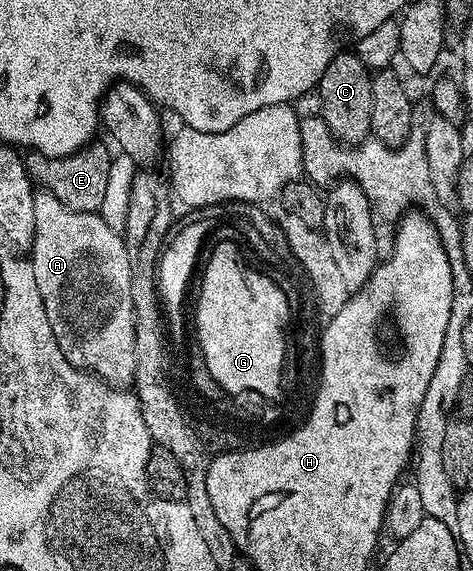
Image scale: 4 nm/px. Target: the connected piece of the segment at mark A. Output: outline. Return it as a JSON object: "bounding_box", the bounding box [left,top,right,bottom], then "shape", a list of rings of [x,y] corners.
{"bounding_box":[31,191,136,387],"shape":[[[47,191],[34,192],[33,199],[35,201],[35,235],[31,246],[31,260],[35,271],[35,284],[39,286],[39,295],[43,295],[43,307],[47,311],[47,319],[51,323],[51,335],[55,335],[55,343],[59,343],[59,351],[63,351],[67,363],[71,363],[77,369],[84,369],[86,373],[92,373],[94,377],[104,381],[106,385],[114,387],[132,386],[134,384],[133,376],[136,371],[136,325],[131,295],[131,259],[128,258],[128,249],[125,246],[124,236],[120,232],[112,230],[104,222],[99,212],[84,213],[83,211],[75,211],[71,207],[59,203],[59,199],[55,199],[55,195],[51,195]]]}

